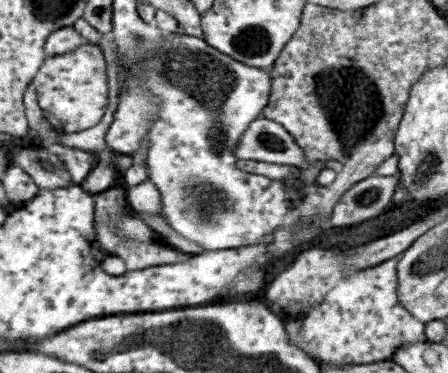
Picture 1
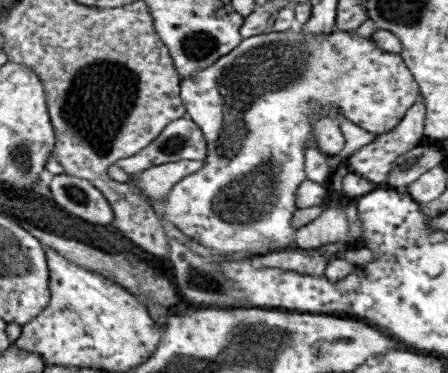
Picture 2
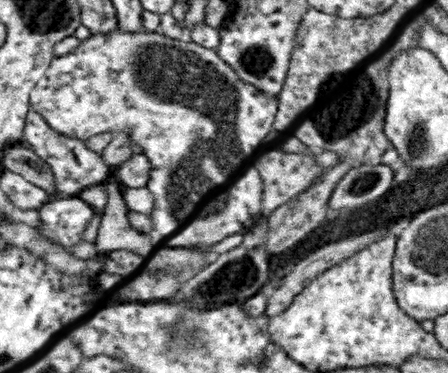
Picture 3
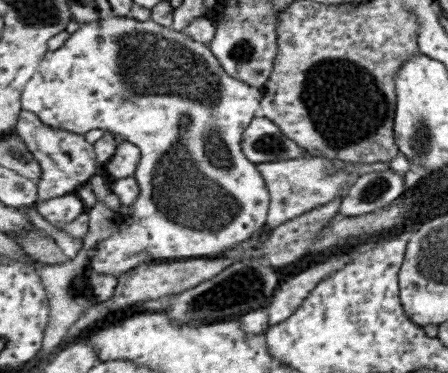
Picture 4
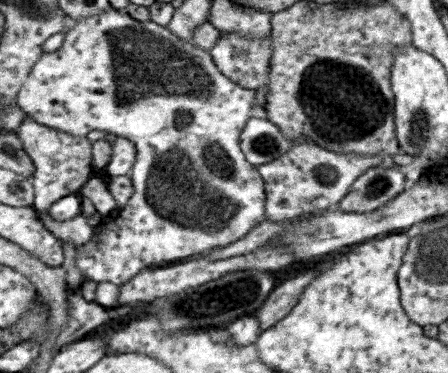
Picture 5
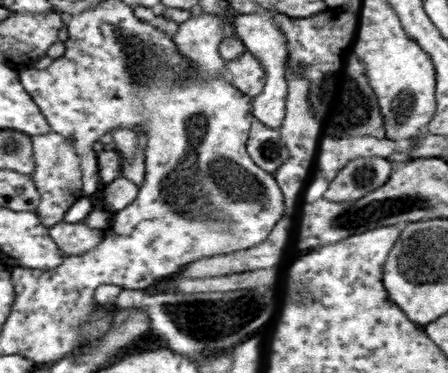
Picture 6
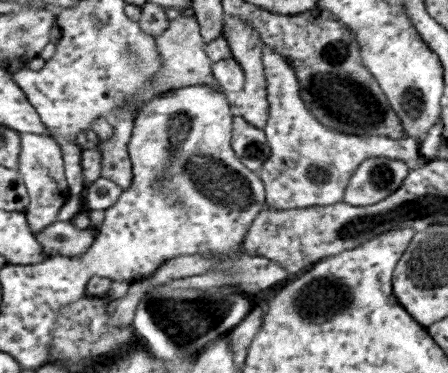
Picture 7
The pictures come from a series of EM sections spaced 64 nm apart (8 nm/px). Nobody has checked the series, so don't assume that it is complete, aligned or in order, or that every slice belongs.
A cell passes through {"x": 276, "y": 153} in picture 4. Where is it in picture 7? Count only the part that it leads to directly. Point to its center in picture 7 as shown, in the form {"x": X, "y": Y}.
{"x": 251, "y": 143}

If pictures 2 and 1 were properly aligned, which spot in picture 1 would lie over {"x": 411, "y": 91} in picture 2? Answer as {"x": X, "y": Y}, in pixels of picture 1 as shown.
{"x": 36, "y": 91}

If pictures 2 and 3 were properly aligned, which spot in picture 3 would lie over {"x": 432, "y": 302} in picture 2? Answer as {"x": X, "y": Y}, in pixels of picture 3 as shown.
{"x": 25, "y": 313}

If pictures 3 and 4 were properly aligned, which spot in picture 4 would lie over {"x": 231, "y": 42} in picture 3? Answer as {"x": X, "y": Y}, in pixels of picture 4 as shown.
{"x": 222, "y": 32}

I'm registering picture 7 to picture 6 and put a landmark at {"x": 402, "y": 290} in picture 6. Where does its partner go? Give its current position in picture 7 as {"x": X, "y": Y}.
{"x": 411, "y": 292}

